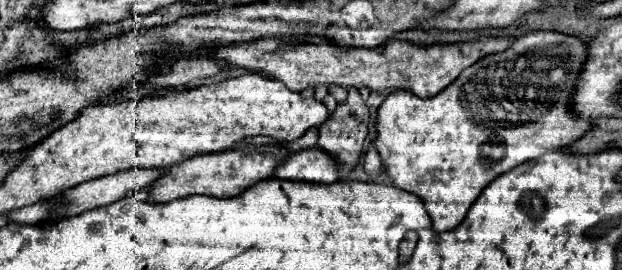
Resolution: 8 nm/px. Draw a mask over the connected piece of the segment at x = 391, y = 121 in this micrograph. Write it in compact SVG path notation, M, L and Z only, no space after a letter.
M552 30L528 32L516 38L508 50L484 56L466 68L436 96L420 98L412 92L392 92L378 108L378 138L374 142L388 176L398 188L424 200L436 232L456 228L494 178L528 160L536 160L552 148L574 144L584 132L592 130L594 120L580 118L572 108L572 94L586 58L588 44L578 36Z

